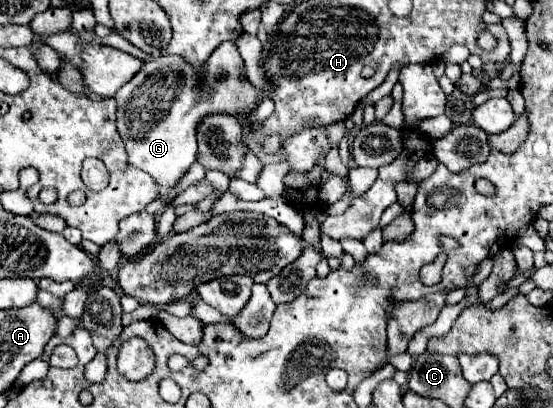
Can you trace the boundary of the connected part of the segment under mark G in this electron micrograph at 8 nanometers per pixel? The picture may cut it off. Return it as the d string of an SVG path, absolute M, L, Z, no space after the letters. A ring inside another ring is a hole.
M235 41L221 43L211 57L205 61L203 71L199 73L193 65L179 55L159 55L143 65L143 69L131 79L131 83L123 85L117 99L117 129L129 153L129 163L147 171L155 181L159 181L159 197L173 197L175 183L187 173L187 169L197 159L197 127L199 123L213 113L227 113L233 117L247 117L261 101L263 93L251 85L251 81L241 79L243 59L239 55Z

